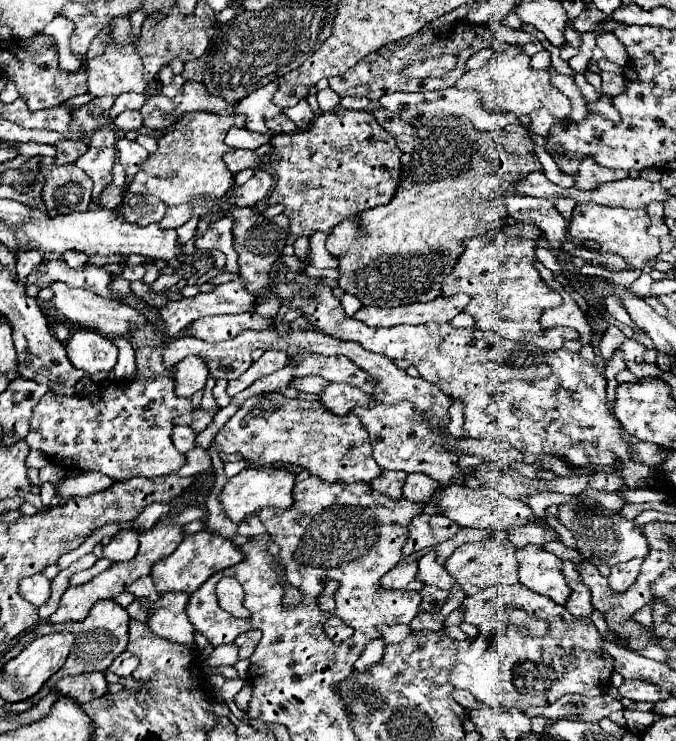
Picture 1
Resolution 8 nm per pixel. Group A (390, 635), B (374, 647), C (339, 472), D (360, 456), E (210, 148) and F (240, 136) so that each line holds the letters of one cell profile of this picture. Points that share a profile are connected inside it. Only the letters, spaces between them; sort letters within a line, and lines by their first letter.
A
B
C D
E
F

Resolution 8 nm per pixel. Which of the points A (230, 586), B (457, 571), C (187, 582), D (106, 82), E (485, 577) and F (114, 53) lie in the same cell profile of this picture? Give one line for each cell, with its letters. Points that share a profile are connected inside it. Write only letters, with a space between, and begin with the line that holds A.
A
B E
C
D F

